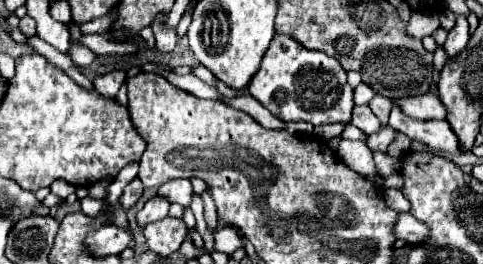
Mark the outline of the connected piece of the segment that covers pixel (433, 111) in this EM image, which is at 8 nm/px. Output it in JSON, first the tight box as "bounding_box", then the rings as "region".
{"bounding_box":[394,94,446,120],"region":[[[422,94],[422,96],[406,96],[396,98],[394,106],[398,106],[406,116],[430,120],[430,118],[446,118],[446,110],[436,94]]]}

